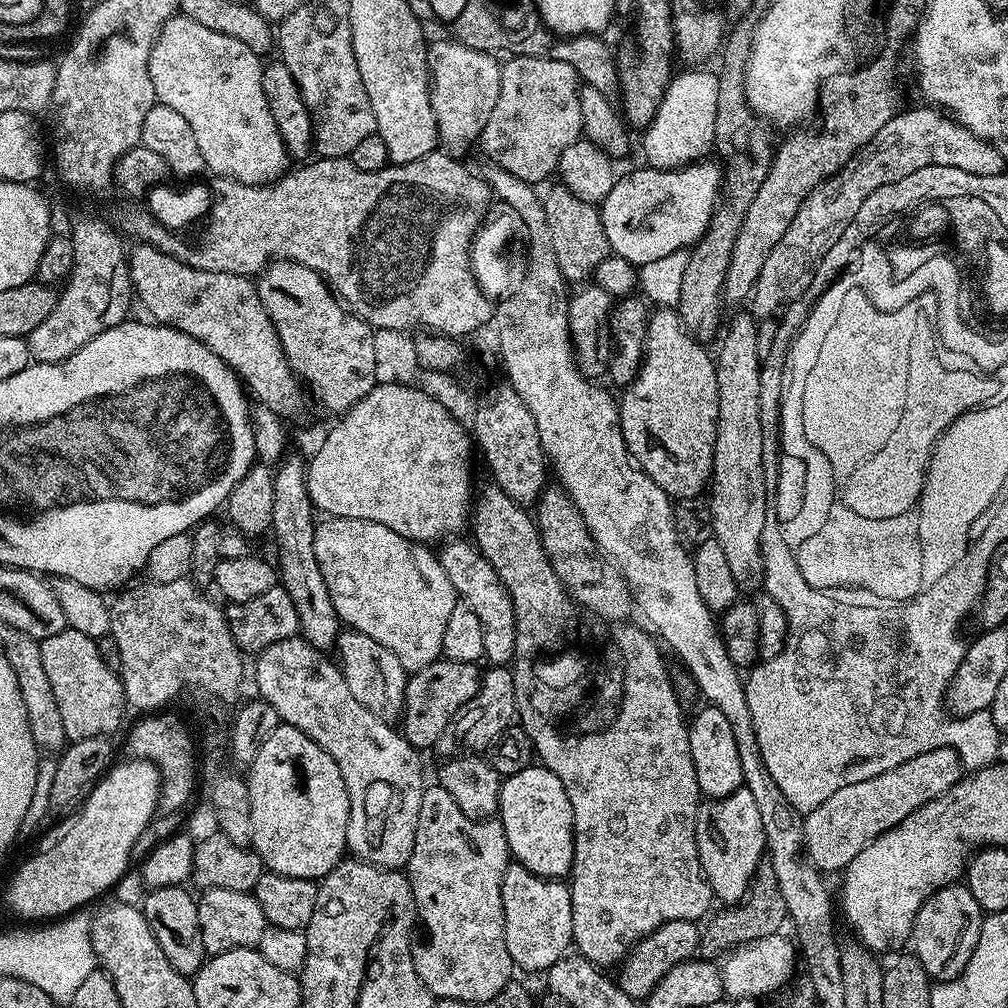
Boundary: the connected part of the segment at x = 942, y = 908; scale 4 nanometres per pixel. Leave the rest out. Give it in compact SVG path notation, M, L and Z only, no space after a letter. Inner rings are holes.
M967 883L947 884L926 898L912 923L910 948L933 981L953 980L966 970L966 962L970 962L970 954L974 954L974 946L978 946L983 921L982 909L974 902Z

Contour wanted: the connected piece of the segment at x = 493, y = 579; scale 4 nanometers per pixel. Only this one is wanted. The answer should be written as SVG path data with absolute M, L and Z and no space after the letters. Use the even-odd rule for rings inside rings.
M452 538L443 545L444 549L439 549L440 565L442 570L446 570L446 574L450 578L452 585L456 587L456 595L463 603L468 605L470 610L474 610L474 614L478 614L478 618L482 622L482 646L484 647L483 659L489 660L487 663L492 666L504 666L511 661L516 655L516 615L514 614L514 606L512 600L508 597L508 590L500 583L498 574L494 570L494 566L489 562L480 549L473 546L467 539Z

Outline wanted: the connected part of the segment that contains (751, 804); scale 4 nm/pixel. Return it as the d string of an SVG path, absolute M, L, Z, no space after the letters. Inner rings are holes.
M742 786L729 796L705 799L696 810L696 841L700 868L712 887L713 897L724 906L740 903L766 852L762 818L750 790Z

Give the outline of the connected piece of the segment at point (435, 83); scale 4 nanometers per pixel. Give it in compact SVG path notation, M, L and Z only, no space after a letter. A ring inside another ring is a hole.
M453 38L429 43L427 68L431 90L431 109L436 124L436 139L443 151L457 157L471 144L479 141L480 134L498 102L501 85L501 61L495 53L470 48Z

